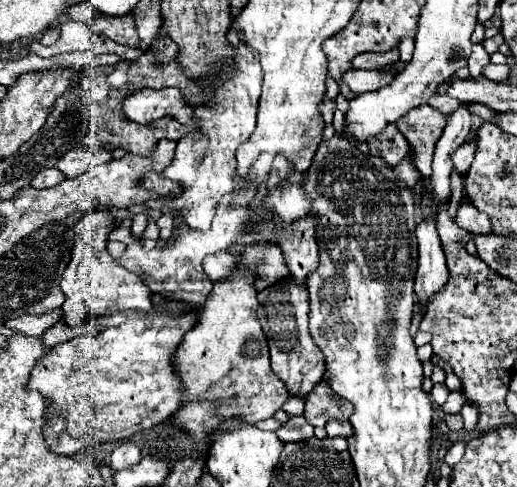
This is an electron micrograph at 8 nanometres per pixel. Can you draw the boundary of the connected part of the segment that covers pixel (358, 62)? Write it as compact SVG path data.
M389 50L389 52L363 52L363 54L357 54L353 60L351 60L351 66L389 66L389 64L395 64L399 60L399 54L397 50Z

